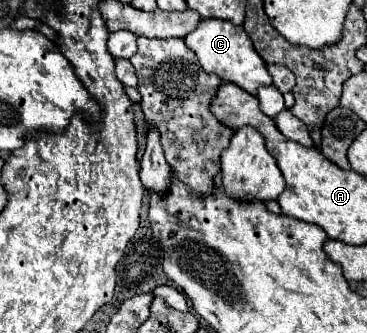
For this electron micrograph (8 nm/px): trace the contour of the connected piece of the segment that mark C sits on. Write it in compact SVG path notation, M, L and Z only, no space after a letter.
M202 20L196 26L196 30L192 30L184 38L184 42L194 50L194 54L198 56L198 60L206 72L218 74L224 82L232 82L252 96L258 94L260 86L272 84L272 78L266 70L264 60L256 54L254 46L242 26L234 26L228 20Z

